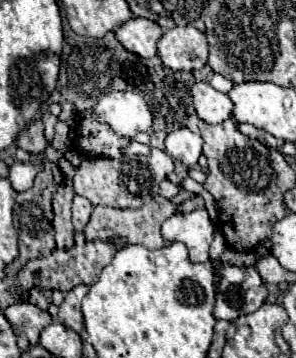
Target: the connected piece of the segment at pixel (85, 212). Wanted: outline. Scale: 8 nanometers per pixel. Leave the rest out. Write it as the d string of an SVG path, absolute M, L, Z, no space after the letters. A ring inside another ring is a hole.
M79 195L73 197L73 225L75 225L75 231L85 229L87 221L91 217L91 211L93 211L93 205L85 197L79 197Z

